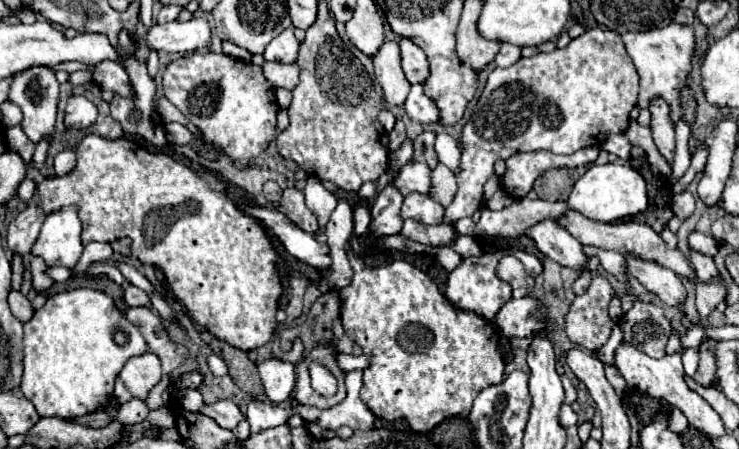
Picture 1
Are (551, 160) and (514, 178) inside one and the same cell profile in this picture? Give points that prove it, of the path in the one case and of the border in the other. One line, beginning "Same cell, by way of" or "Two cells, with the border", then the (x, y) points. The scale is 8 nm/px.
Same cell, by way of (529, 158)

